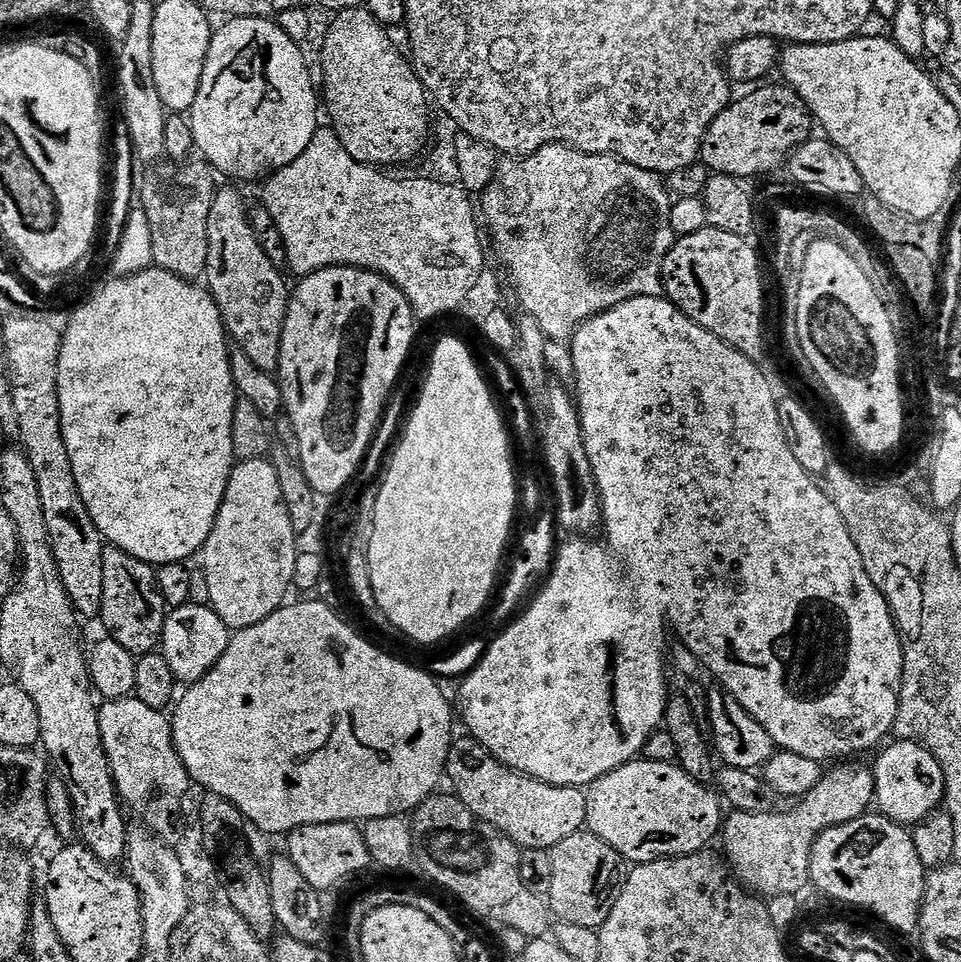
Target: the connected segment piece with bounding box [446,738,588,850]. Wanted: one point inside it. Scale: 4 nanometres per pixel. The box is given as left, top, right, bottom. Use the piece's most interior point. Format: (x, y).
(534, 814)

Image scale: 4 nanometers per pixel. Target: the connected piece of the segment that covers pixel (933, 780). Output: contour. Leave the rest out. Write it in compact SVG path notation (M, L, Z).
M893 741L873 763L875 803L879 813L897 824L916 826L935 813L944 801L945 780L941 764L919 741Z

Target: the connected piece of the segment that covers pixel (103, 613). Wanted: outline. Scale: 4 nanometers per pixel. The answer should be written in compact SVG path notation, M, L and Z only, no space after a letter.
M105 547L102 554L102 606L100 607L99 619L104 620L104 628L109 637L121 643L126 650L133 653L137 658L143 658L147 652L152 652L161 647L164 639L164 617L166 605L162 590L159 588L157 569L151 564L142 562L121 548Z

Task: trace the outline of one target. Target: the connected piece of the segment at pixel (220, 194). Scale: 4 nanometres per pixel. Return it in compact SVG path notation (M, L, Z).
M224 187L217 189L207 223L207 242L208 266L204 278L208 290L222 312L227 333L258 368L271 374L275 373L279 369L282 330L285 328L288 313L290 286L288 288L281 274L283 271L267 256L262 241L251 223L250 210L246 208L241 194L236 189Z

